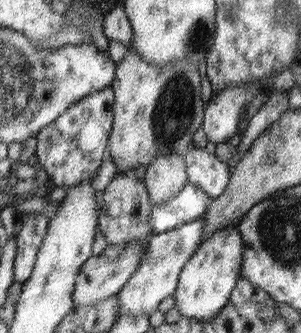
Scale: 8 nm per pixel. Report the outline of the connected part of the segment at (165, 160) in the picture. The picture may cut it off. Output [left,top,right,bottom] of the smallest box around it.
[144,152,190,205]

